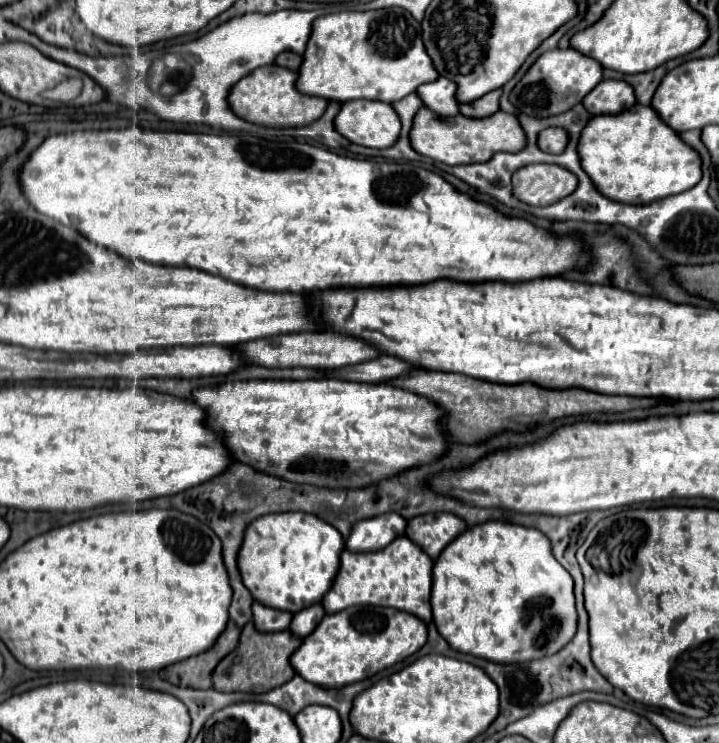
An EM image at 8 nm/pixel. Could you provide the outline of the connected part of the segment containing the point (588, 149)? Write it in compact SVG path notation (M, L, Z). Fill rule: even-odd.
M635 105L619 115L597 115L579 139L581 167L593 185L619 203L643 205L683 193L701 181L701 155L689 147L675 129L669 129L653 107Z

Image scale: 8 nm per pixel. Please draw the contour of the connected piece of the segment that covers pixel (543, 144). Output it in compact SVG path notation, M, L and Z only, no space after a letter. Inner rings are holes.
M549 127L539 133L539 147L547 153L559 153L565 151L569 141L569 135L563 127Z

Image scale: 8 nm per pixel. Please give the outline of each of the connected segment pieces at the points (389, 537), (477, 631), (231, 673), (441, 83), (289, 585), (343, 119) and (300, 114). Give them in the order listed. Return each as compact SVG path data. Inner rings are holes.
M383 513L371 519L357 521L345 539L349 551L377 551L403 535L407 521L397 513Z
M507 521L473 525L443 549L443 555L435 559L435 571L431 571L431 577L433 621L441 637L461 653L471 653L495 663L523 663L555 655L575 635L577 611L573 579L567 569L555 561L549 539L537 529Z
M253 623L245 625L245 643L243 633L237 649L221 659L221 663L213 671L213 687L223 693L231 691L245 691L245 693L265 693L283 683L287 683L295 671L289 663L291 653L301 645L301 639L295 637L291 631L279 633L259 633Z
M439 77L437 81L423 83L417 89L417 95L425 103L425 107L429 107L433 113L437 113L441 117L451 117L451 115L459 113L459 103L455 99L455 91L457 91L455 81L451 81L447 77Z
M271 513L249 523L237 567L253 599L273 609L297 613L323 599L337 575L341 551L343 537L323 519L311 513Z
M370 100L343 103L335 127L351 143L375 149L395 145L401 131L397 111L389 103L371 103Z
M265 65L243 77L235 83L235 87L229 93L229 105L235 115L239 115L245 121L265 125L265 127L303 127L313 121L317 121L325 109L327 99L323 97L309 97L297 91L295 81L297 73L289 71L279 65Z

